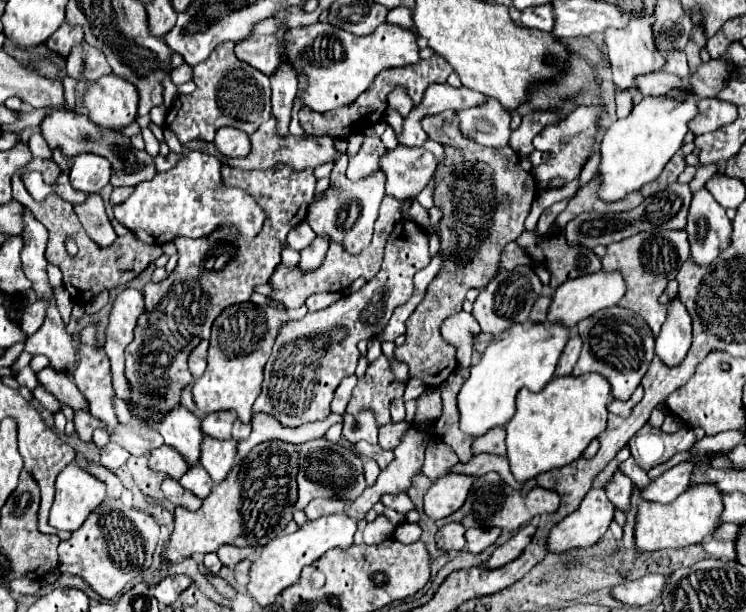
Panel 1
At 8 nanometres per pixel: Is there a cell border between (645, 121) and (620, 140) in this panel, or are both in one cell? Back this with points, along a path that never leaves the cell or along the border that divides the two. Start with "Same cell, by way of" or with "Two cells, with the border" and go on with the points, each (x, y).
Same cell, by way of (632, 133)

